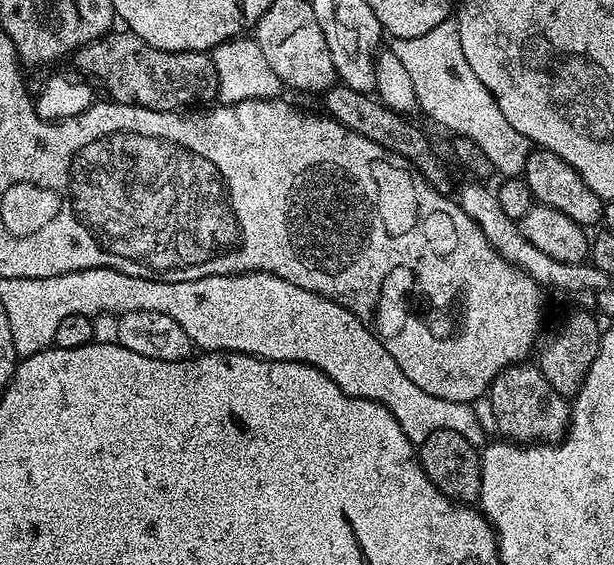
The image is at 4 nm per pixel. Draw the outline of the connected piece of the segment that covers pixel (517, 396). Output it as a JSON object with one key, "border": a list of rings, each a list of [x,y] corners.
{"border":[[[534,363],[509,365],[490,384],[490,413],[501,436],[511,443],[557,443],[565,438],[570,428],[570,406],[567,398],[561,397],[544,379]]]}

